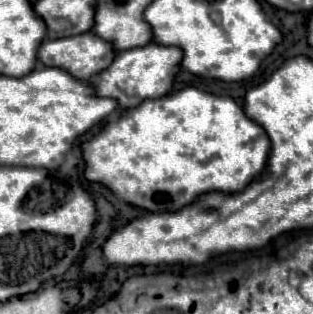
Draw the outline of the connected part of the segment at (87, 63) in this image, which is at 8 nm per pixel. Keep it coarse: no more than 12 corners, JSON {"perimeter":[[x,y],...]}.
{"perimeter":[[93,32],[45,40],[43,66],[89,80],[113,62]]}

